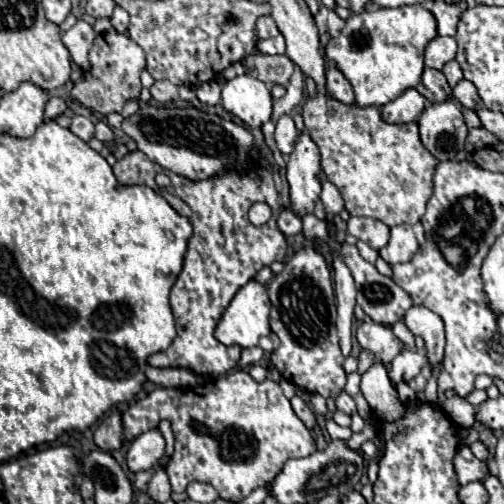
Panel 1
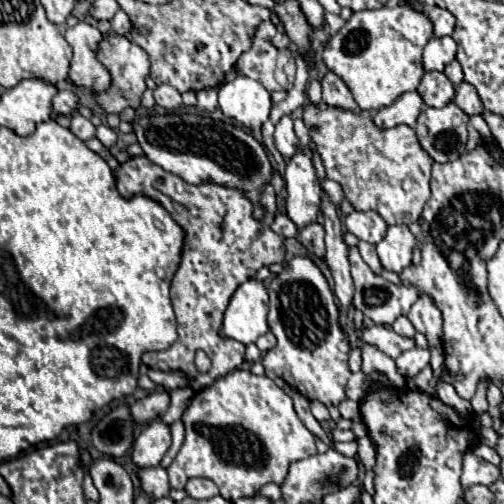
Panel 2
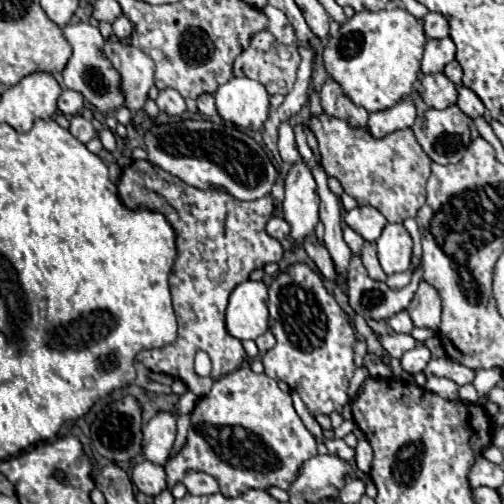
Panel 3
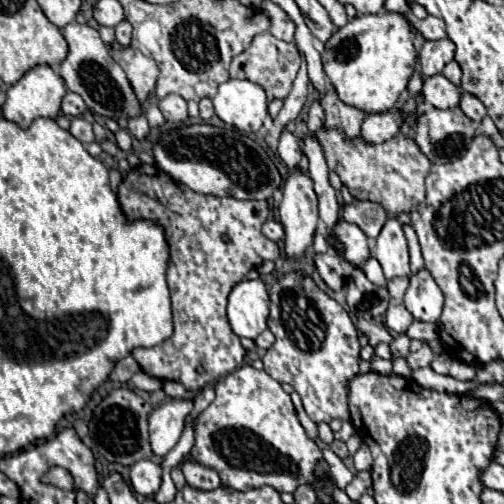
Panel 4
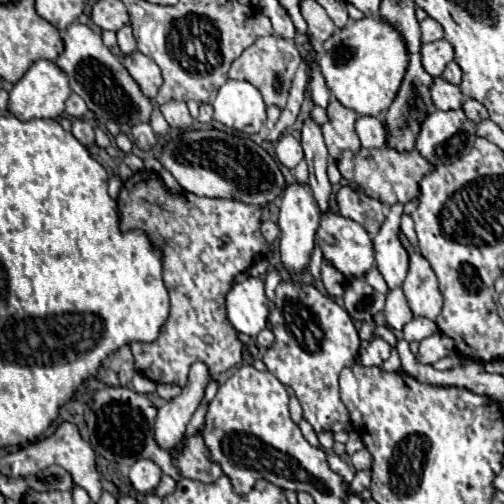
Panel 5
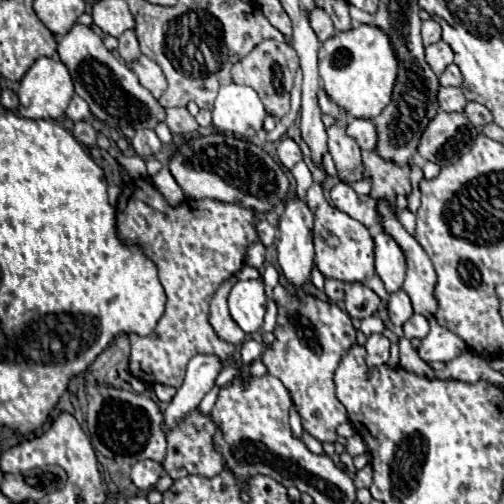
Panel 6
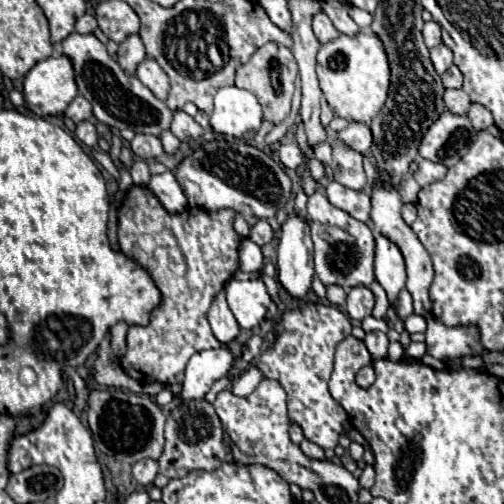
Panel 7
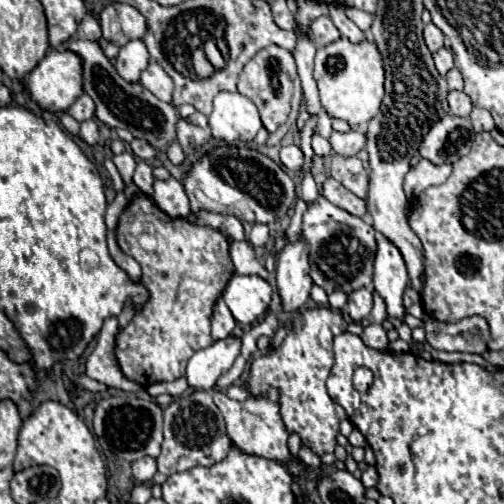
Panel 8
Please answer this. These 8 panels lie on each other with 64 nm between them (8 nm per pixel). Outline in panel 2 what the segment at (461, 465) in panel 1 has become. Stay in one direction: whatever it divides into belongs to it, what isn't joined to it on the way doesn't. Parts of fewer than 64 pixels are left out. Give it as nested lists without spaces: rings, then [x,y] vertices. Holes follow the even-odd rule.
[[[470,450],[462,456],[462,486],[470,488],[474,484],[490,486],[500,478],[498,466],[492,466],[490,462],[474,456]]]

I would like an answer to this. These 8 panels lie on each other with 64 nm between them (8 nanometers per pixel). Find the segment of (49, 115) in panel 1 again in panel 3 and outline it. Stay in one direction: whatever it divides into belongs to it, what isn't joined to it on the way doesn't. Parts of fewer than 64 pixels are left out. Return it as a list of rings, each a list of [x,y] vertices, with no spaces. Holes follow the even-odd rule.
[[[64,90],[58,98],[58,110],[64,114],[64,116],[74,116],[78,114],[80,110],[84,108],[84,96],[80,92],[74,92],[74,90]]]

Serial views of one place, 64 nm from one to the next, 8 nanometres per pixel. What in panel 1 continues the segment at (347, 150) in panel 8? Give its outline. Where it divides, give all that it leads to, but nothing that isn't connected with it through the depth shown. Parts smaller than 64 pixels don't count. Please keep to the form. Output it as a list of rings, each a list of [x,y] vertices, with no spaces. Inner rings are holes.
[[[408,88],[408,92],[402,92],[396,100],[382,106],[382,118],[386,122],[414,122],[418,120],[420,112],[424,110],[424,96],[416,88]]]

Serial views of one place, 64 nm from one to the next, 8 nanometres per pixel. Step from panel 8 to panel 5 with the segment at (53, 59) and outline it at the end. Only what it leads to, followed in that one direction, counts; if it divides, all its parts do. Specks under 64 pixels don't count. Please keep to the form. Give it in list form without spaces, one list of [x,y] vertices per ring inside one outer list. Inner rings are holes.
[[[38,60],[22,76],[22,80],[18,80],[10,90],[8,112],[22,122],[28,122],[32,118],[58,118],[64,112],[64,100],[68,96],[70,96],[70,86],[68,86],[66,74],[58,70],[54,62]]]

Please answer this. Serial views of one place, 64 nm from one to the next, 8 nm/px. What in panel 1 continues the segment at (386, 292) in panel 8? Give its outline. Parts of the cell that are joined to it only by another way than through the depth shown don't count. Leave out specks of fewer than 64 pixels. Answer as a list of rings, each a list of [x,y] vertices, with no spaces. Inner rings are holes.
[[[400,224],[390,228],[390,242],[386,248],[380,250],[380,256],[388,264],[398,264],[398,262],[408,262],[416,250],[418,250],[418,240],[410,224]]]

